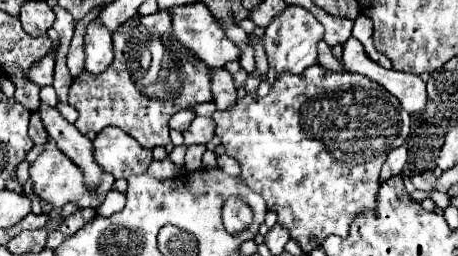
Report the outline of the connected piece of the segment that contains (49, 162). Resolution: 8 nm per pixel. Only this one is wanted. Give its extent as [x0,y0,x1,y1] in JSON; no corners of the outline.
[31,141,113,209]

